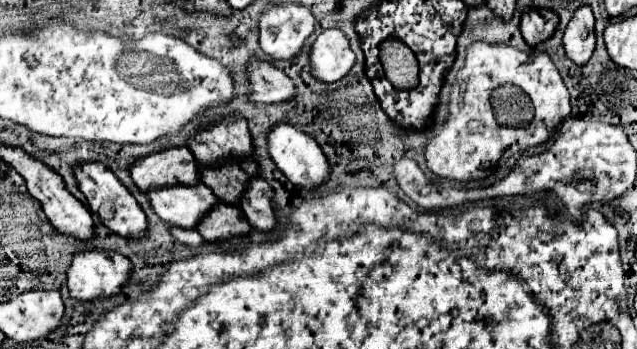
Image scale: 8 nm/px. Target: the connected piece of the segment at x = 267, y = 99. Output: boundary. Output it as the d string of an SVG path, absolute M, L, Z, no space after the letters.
M249 61L249 95L255 103L289 103L295 99L295 83L281 69L267 61Z

